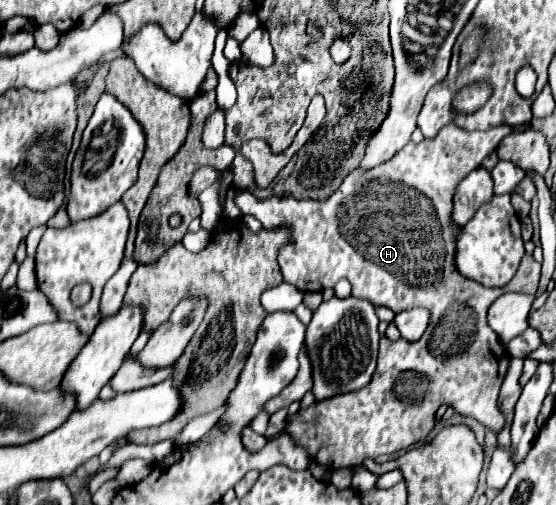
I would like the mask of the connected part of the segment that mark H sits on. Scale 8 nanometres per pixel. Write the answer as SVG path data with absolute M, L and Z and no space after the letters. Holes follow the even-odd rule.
M448 124L436 134L436 138L424 138L420 144L408 142L398 154L368 172L354 170L352 174L348 174L348 178L344 178L344 182L332 194L332 198L328 198L328 202L304 202L296 198L258 200L248 190L236 192L234 202L243 215L256 216L264 224L264 228L292 228L292 242L284 246L278 254L278 262L288 284L296 286L302 292L318 292L318 284L320 288L334 288L340 278L346 278L352 284L352 296L366 298L372 304L388 306L394 312L420 306L430 310L430 322L420 340L410 342L406 338L390 340L386 336L381 337L376 374L368 386L346 396L314 400L310 408L302 408L294 416L286 418L284 432L292 436L296 444L304 446L308 456L324 468L350 468L358 466L364 458L378 458L382 454L392 454L408 448L410 444L428 436L436 422L434 414L442 404L456 408L464 416L476 418L480 424L494 430L496 434L504 430L506 416L498 406L498 396L510 358L498 334L492 332L492 328L488 326L486 314L490 304L500 294L536 294L540 264L530 254L526 254L520 270L504 288L486 288L470 278L464 278L454 264L456 242L460 238L462 226L452 222L452 196L456 192L456 186L472 170L476 170L482 160L492 150L496 150L500 140L510 132L510 124L500 124L484 132L468 132L456 124ZM402 372L418 372L426 376L424 384L416 384L416 388L412 390L396 384Z

